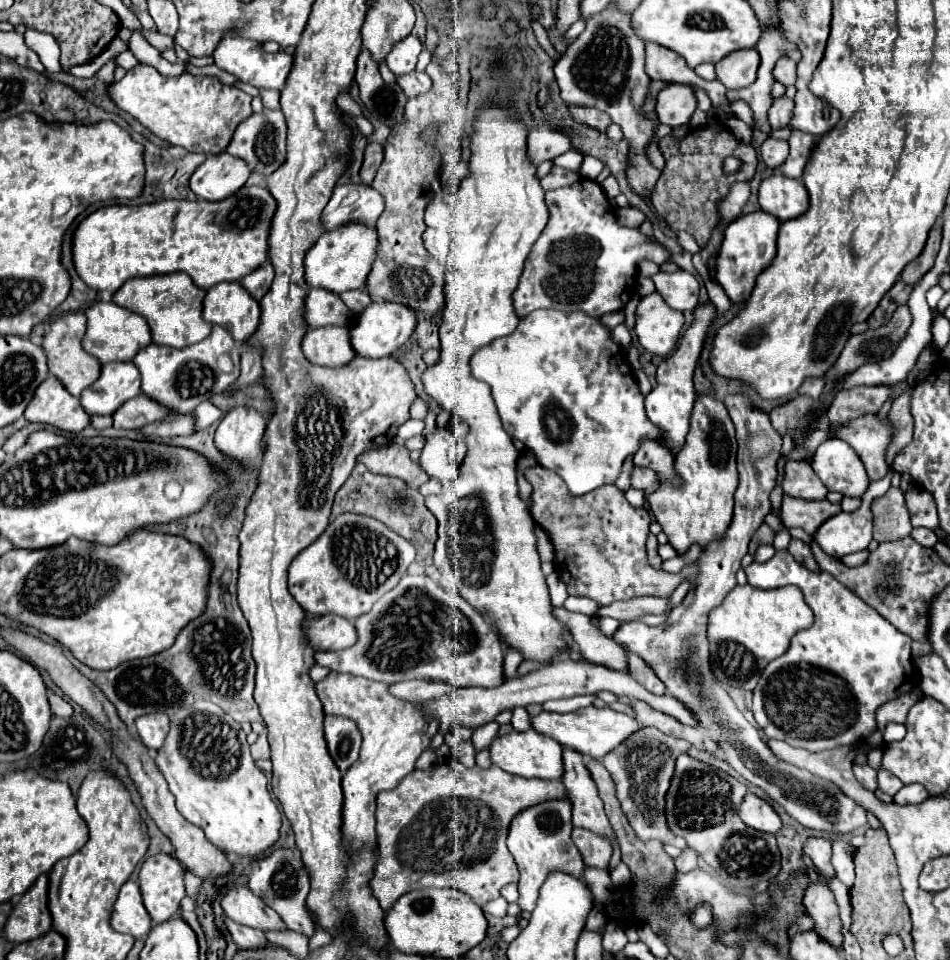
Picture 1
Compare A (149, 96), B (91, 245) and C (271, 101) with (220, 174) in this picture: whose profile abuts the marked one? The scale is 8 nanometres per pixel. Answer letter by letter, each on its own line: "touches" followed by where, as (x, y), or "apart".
A: touches (216, 153)
B: touches (223, 198)
C: apart

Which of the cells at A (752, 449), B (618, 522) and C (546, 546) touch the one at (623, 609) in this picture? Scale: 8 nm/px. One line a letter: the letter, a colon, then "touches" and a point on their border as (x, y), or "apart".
A: touches (629, 621)
B: touches (634, 597)
C: apart

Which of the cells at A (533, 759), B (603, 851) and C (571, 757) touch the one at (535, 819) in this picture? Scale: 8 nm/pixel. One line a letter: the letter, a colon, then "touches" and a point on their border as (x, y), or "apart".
A: apart
B: touches (577, 847)
C: touches (570, 811)

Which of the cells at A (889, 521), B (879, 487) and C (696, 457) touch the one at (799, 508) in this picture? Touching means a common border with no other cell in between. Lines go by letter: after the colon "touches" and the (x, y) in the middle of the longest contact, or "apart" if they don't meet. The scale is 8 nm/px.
A: apart
B: touches (825, 521)
C: apart

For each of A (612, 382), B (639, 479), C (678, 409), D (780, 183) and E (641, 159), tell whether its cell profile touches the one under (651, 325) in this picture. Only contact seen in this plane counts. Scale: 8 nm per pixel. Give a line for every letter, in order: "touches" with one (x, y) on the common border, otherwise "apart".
A: apart
B: apart
C: touches (676, 344)
D: apart
E: apart

